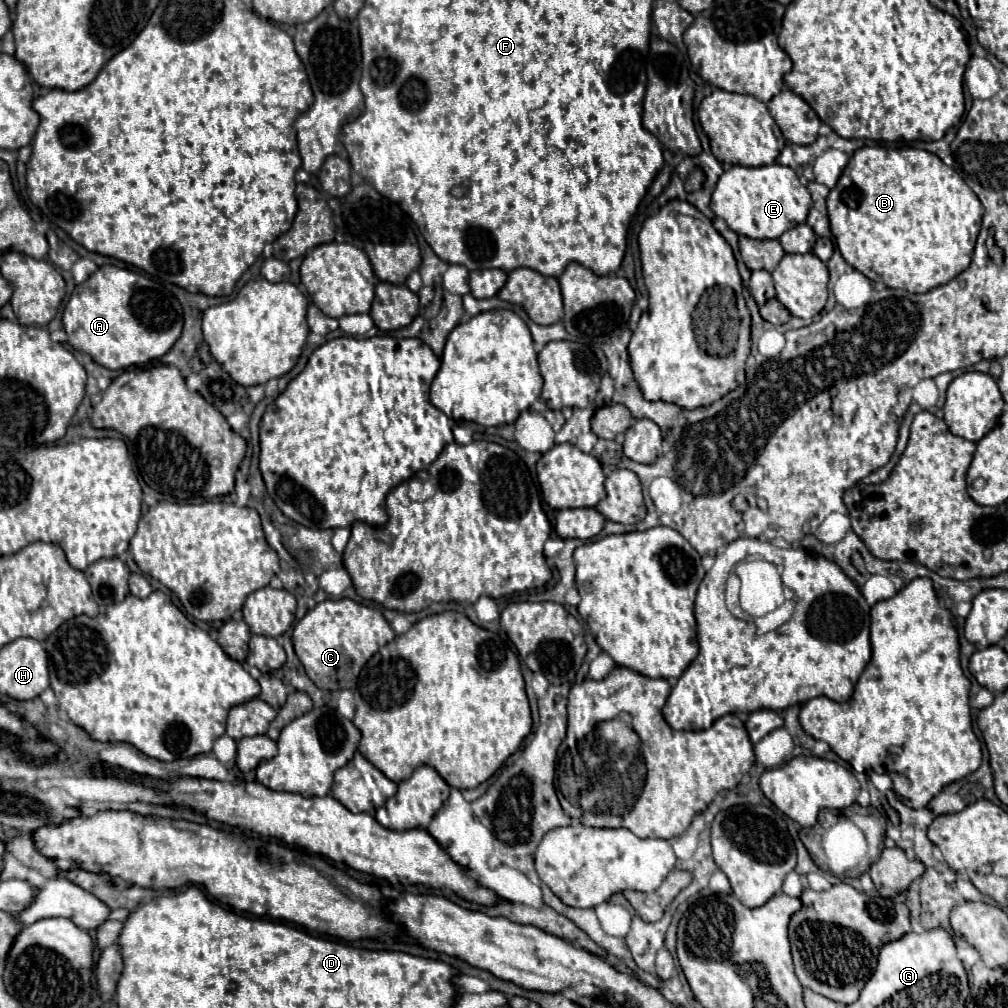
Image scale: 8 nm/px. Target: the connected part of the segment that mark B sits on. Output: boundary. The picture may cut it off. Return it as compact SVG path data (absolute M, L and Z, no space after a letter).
M884 145L864 146L858 149L844 173L840 175L836 187L830 191L828 195L828 217L830 217L830 231L836 237L836 245L842 253L842 257L860 273L864 273L870 281L882 281L892 289L904 289L910 293L926 293L938 285L948 283L950 279L954 279L956 275L960 275L968 265L970 265L970 257L972 257L972 249L976 245L976 237L980 231L980 223L982 223L982 213L984 207L980 203L980 199L976 197L976 193L964 183L964 179L948 165L944 165L934 153L928 153L924 149L914 149L914 147L884 147Z

